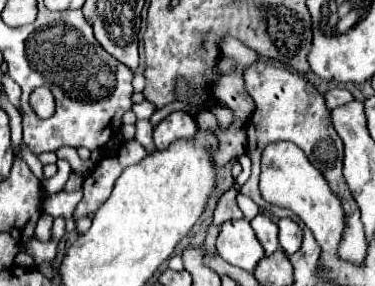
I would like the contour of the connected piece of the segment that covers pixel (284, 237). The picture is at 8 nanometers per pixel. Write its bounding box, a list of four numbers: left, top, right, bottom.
[278,218,302,256]

